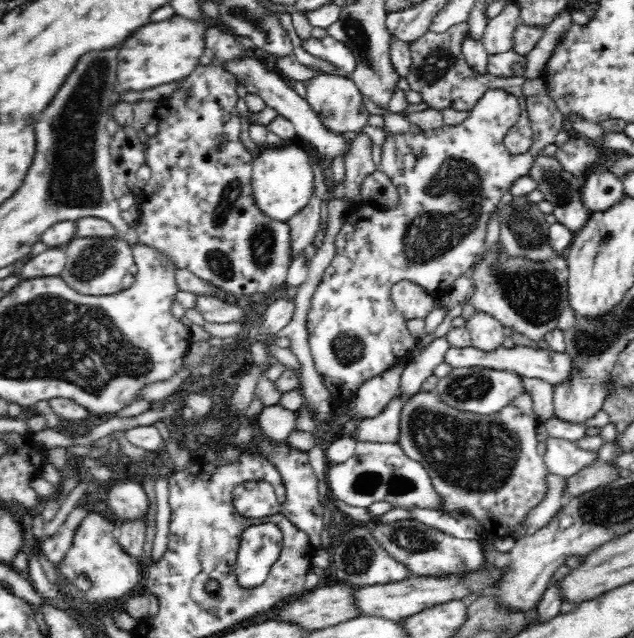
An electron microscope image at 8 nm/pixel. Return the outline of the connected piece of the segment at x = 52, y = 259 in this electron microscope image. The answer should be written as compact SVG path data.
M50 247L41 254L34 256L25 264L22 280L62 275L66 262L67 258L64 247Z

